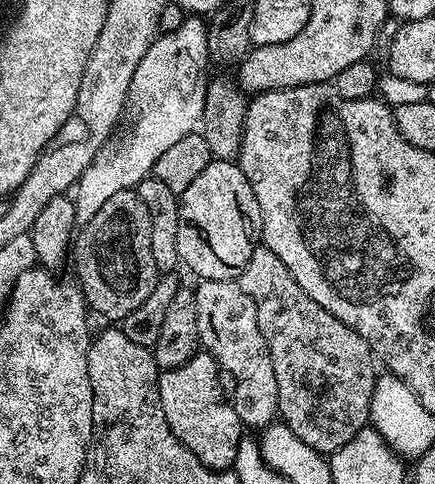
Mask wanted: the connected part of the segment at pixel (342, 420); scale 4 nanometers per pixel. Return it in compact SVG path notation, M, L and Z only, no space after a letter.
M257 246L251 251L249 262L245 262L245 270L241 270L237 283L245 294L249 294L249 298L253 298L253 306L257 306L257 326L261 326L261 334L273 358L273 374L277 374L278 419L301 442L317 452L330 454L345 446L353 434L368 427L371 419L371 399L377 386L377 364L365 338L345 326L341 318L329 314L325 306L317 306L317 302L313 302L313 298L309 298L309 294L297 286L285 262L281 262L281 258L277 258L277 254L266 246Z

